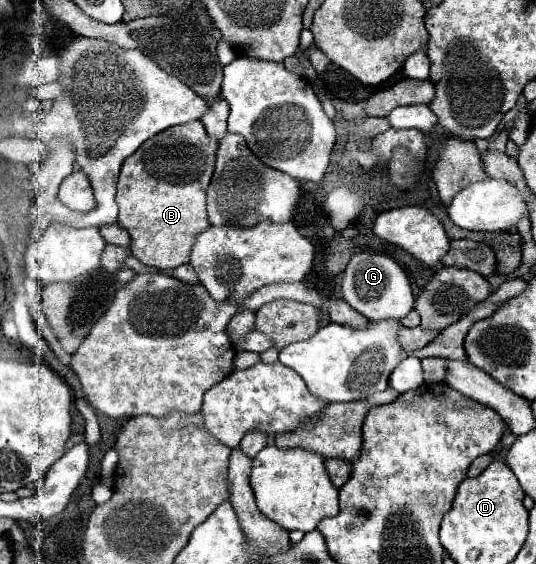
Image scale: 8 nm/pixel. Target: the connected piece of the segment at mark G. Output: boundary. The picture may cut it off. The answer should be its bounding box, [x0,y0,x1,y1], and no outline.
[343,253,413,321]

